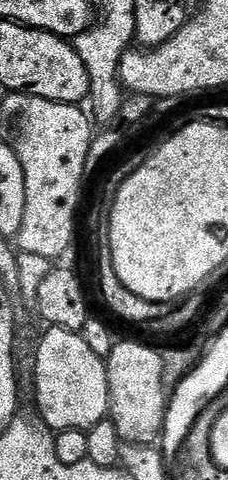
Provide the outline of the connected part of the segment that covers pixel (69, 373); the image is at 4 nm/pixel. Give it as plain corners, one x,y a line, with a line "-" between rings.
48,326
46,330
39,348
35,351
35,403
39,406
38,418
55,433
65,429
87,432
93,425
108,418
111,410
109,381
105,377
105,361
97,357
97,353
89,349
89,345
85,345
80,332
52,326

